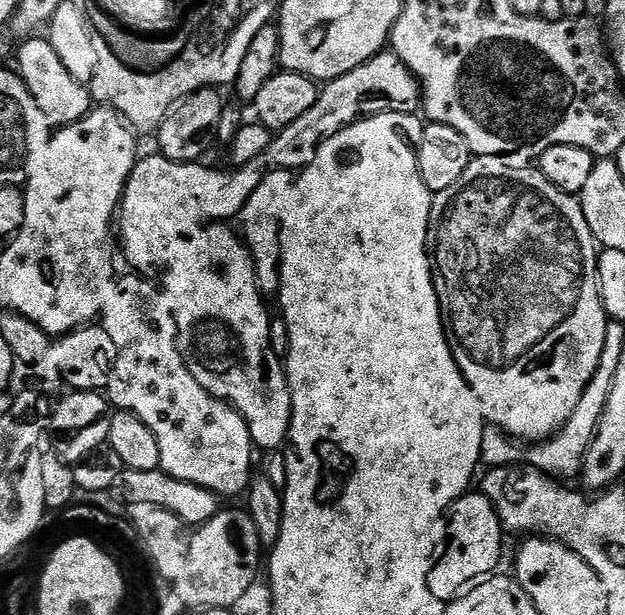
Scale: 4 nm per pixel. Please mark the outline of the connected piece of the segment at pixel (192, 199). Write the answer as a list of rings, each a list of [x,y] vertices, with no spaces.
[[[385,50],[380,52],[375,56],[373,60],[366,61],[362,66],[358,66],[354,70],[350,70],[350,74],[342,74],[338,78],[334,78],[333,80],[327,81],[320,88],[320,96],[314,102],[314,106],[310,110],[306,110],[306,114],[302,114],[302,118],[298,118],[298,122],[294,122],[290,126],[286,126],[282,129],[281,132],[275,133],[272,137],[272,141],[269,142],[267,150],[265,150],[262,159],[255,160],[254,162],[250,162],[249,164],[243,166],[233,167],[231,170],[233,172],[219,172],[216,168],[207,168],[204,165],[204,162],[193,162],[190,164],[183,164],[182,162],[174,162],[170,158],[166,158],[165,156],[159,154],[153,154],[153,156],[148,156],[145,158],[137,159],[136,165],[134,166],[134,170],[130,174],[130,178],[126,182],[126,186],[124,187],[124,193],[122,194],[122,198],[120,199],[120,208],[122,209],[122,220],[124,216],[124,225],[119,225],[118,228],[118,248],[124,251],[124,256],[127,260],[127,267],[129,269],[134,270],[137,264],[140,264],[140,267],[135,271],[140,274],[148,274],[152,267],[155,266],[156,263],[159,262],[160,259],[164,256],[164,251],[167,250],[168,247],[171,246],[172,243],[177,240],[177,242],[183,242],[188,239],[189,236],[195,234],[195,232],[200,231],[201,228],[207,228],[209,224],[215,224],[217,222],[232,222],[228,220],[232,220],[241,215],[243,207],[246,206],[247,200],[250,198],[252,194],[254,194],[254,190],[260,183],[262,183],[266,177],[266,169],[268,170],[285,170],[284,168],[296,168],[295,170],[303,170],[308,167],[310,162],[314,162],[314,158],[316,157],[316,152],[321,148],[326,141],[330,139],[334,134],[338,134],[344,128],[350,127],[351,124],[356,123],[358,120],[363,120],[370,116],[377,116],[378,114],[390,114],[393,112],[394,114],[402,114],[403,112],[411,112],[413,114],[419,113],[422,108],[422,97],[420,95],[420,84],[416,80],[416,75],[408,69],[403,62],[396,57],[396,53],[391,50]]]

